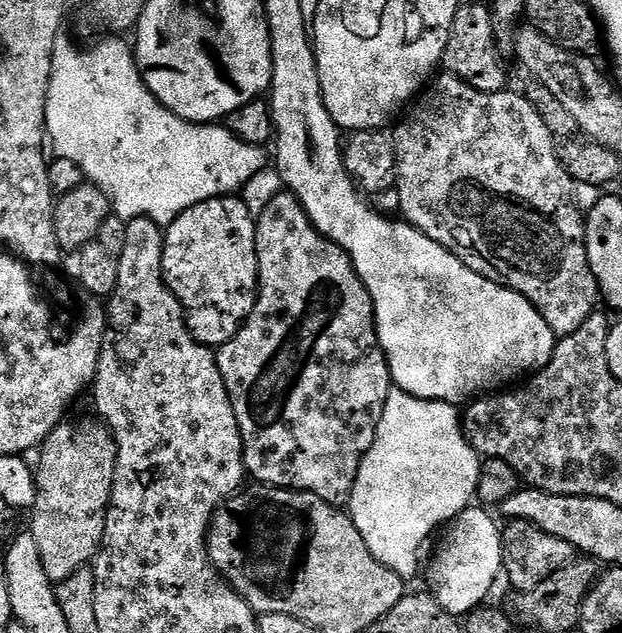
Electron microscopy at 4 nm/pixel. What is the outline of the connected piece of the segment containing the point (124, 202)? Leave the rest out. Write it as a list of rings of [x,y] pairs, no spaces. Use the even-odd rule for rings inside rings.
[[[65,45],[54,48],[53,51],[53,70],[49,76],[49,90],[47,91],[47,99],[45,100],[45,132],[47,134],[48,144],[62,157],[65,161],[70,161],[73,165],[78,165],[83,172],[86,173],[88,180],[97,188],[105,193],[105,197],[109,200],[112,212],[117,213],[124,219],[132,219],[135,217],[149,217],[162,227],[168,227],[176,217],[183,211],[187,211],[191,207],[195,207],[204,201],[210,201],[213,197],[224,197],[233,195],[240,190],[241,186],[247,183],[247,179],[251,179],[251,175],[255,175],[260,169],[266,168],[264,148],[255,145],[242,145],[240,143],[233,145],[205,145],[209,141],[209,137],[201,129],[196,129],[193,121],[184,121],[181,117],[171,109],[166,109],[156,97],[150,93],[145,85],[142,74],[139,72],[138,66],[132,60],[121,61],[117,65],[117,61],[113,57],[109,57],[109,53],[105,49],[76,49],[73,45]]]

